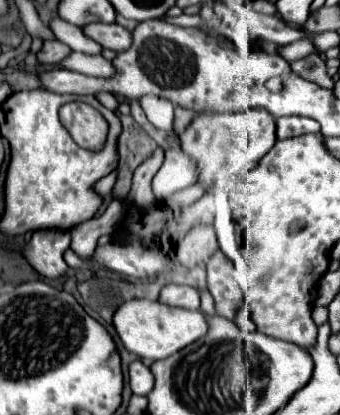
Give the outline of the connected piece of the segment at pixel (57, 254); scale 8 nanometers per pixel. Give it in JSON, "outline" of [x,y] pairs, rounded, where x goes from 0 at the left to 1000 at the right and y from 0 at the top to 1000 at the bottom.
{"outline":[[[109,554],[91,583],[74,588],[68,607],[91,641],[138,670],[168,670],[197,655],[185,607],[203,598],[209,569],[179,554]]]}

